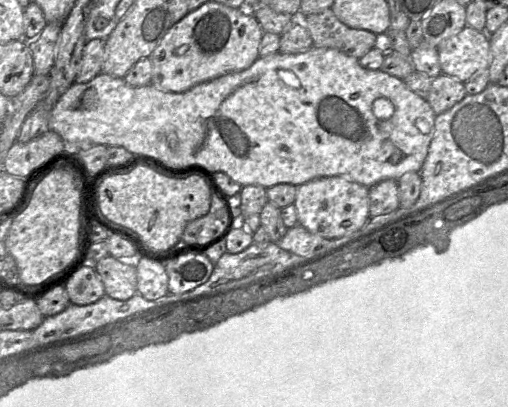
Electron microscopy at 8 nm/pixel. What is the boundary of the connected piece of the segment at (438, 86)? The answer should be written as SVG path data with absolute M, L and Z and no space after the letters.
M441 74L431 79L431 89L426 100L438 115L452 108L466 95L463 82Z

